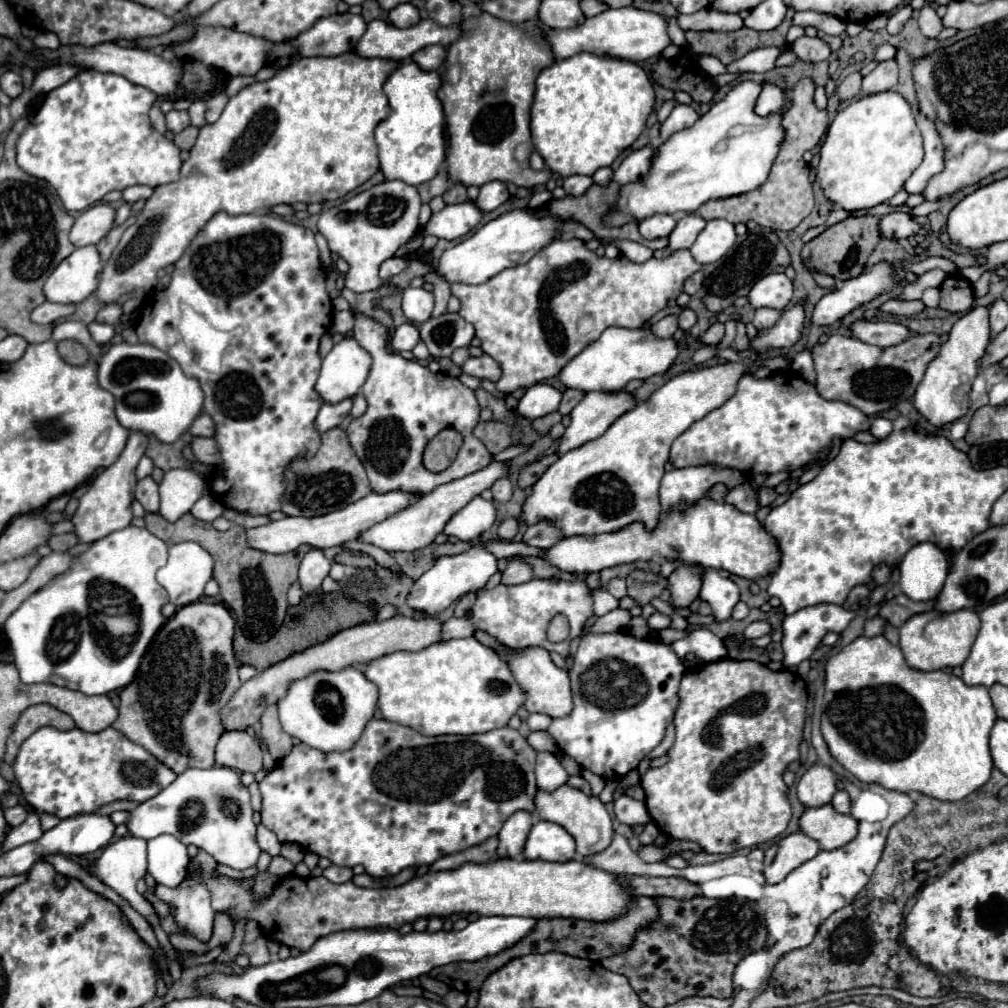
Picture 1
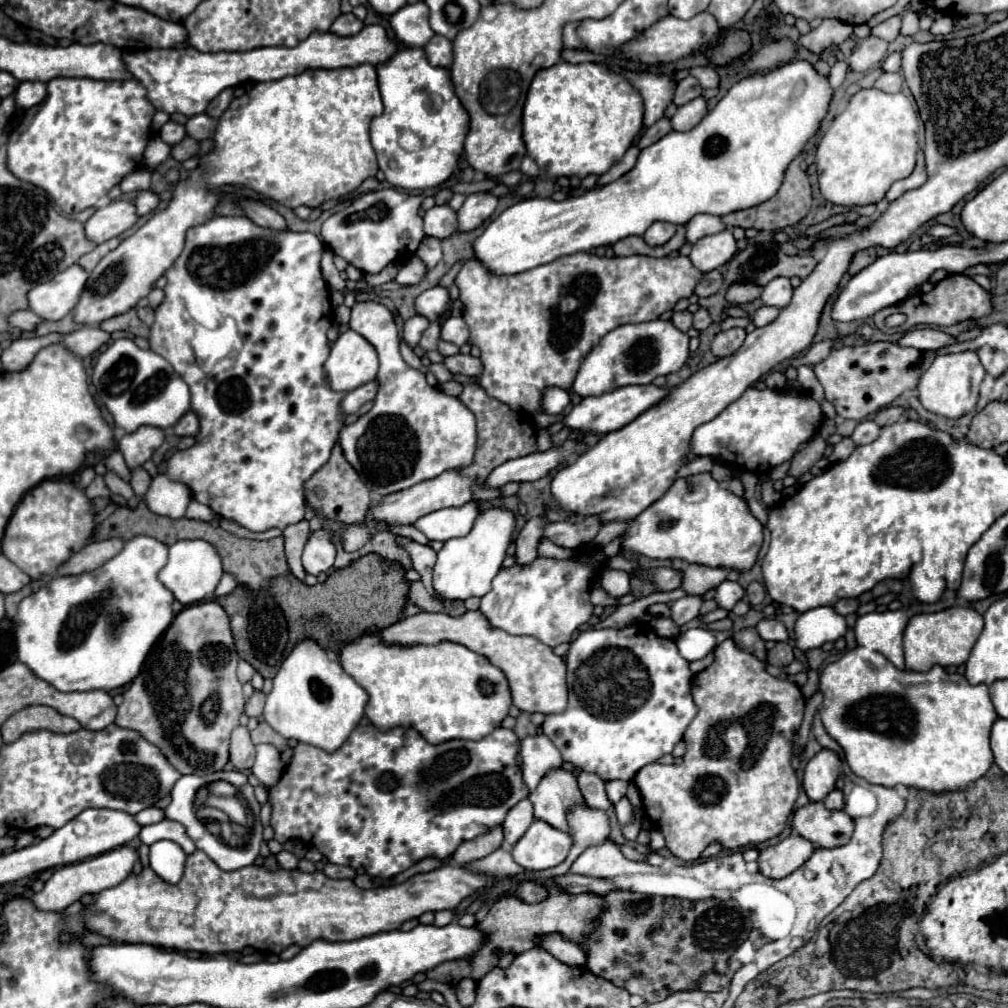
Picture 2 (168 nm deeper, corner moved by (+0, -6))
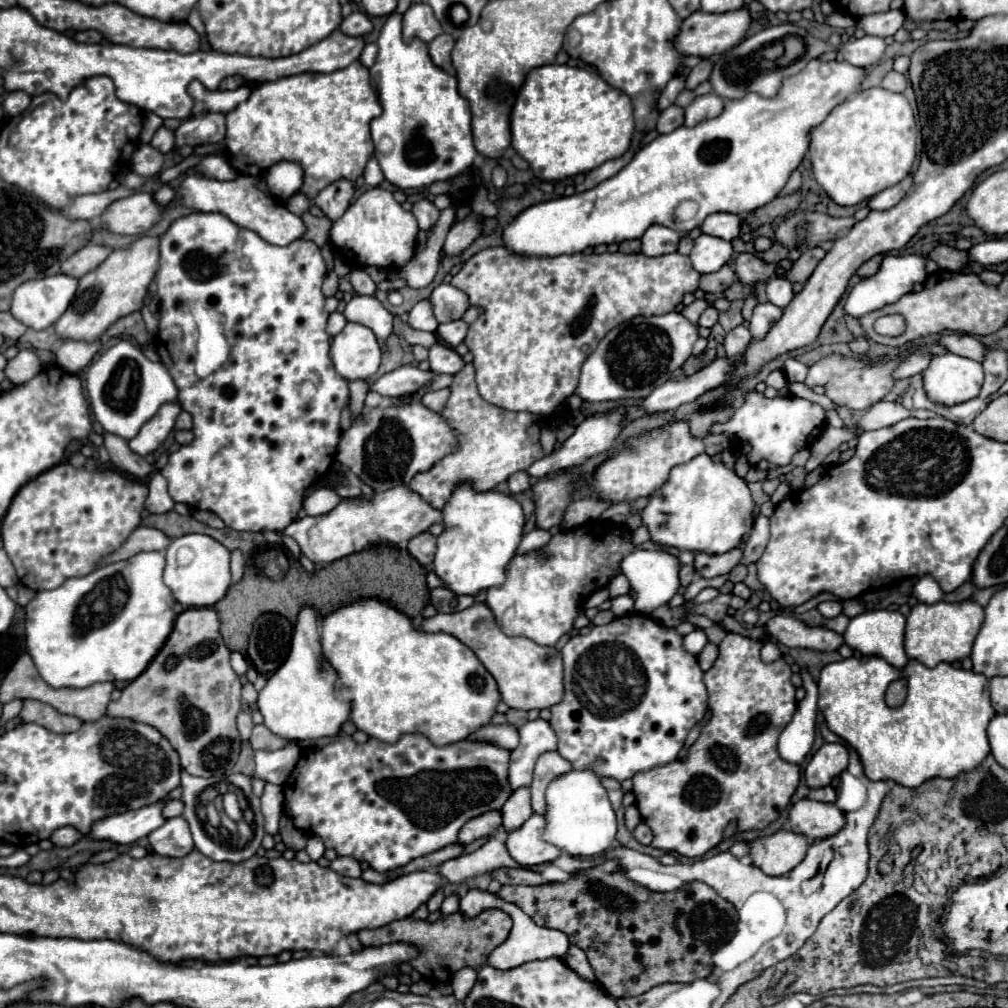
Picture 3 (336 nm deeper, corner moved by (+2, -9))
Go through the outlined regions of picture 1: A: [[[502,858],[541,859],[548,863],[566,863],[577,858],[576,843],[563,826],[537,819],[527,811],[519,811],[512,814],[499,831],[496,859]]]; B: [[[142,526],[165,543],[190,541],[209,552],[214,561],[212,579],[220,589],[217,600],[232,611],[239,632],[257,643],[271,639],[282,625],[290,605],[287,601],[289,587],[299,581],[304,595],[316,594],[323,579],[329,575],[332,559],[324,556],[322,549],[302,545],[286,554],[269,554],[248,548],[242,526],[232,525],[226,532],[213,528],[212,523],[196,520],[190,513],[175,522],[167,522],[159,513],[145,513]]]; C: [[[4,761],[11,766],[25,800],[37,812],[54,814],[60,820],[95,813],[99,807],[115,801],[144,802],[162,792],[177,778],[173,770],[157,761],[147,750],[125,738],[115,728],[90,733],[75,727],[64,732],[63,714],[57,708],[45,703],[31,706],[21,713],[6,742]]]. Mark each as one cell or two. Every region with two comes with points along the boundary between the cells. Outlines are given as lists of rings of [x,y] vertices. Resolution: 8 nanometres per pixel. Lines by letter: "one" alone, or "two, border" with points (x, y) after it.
A: two, border (537, 820), (532, 824), (528, 832), (520, 855), (521, 857)
B: two, border (311, 548), (299, 564), (297, 571), (298, 580)
C: two, border (62, 730), (48, 725), (40, 727), (21, 745), (13, 763), (10, 765)

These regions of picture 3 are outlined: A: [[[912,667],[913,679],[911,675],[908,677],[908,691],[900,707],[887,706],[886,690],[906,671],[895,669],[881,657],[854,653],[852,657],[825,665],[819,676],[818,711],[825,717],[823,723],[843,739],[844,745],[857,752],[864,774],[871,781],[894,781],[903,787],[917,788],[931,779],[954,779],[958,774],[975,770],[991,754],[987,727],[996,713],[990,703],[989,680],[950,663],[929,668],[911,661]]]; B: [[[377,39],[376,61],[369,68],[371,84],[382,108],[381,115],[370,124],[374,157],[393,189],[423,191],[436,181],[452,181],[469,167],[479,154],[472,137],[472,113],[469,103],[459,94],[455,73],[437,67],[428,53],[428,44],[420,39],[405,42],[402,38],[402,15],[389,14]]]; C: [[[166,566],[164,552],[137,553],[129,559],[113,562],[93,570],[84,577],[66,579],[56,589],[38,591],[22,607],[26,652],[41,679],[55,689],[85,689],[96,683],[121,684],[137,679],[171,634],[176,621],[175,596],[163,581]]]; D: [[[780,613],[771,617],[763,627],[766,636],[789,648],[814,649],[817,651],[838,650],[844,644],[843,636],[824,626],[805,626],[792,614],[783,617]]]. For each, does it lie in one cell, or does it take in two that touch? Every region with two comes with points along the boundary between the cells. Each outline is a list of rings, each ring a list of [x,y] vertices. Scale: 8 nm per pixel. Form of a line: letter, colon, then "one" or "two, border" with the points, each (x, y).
A: one
B: one
C: one
D: one

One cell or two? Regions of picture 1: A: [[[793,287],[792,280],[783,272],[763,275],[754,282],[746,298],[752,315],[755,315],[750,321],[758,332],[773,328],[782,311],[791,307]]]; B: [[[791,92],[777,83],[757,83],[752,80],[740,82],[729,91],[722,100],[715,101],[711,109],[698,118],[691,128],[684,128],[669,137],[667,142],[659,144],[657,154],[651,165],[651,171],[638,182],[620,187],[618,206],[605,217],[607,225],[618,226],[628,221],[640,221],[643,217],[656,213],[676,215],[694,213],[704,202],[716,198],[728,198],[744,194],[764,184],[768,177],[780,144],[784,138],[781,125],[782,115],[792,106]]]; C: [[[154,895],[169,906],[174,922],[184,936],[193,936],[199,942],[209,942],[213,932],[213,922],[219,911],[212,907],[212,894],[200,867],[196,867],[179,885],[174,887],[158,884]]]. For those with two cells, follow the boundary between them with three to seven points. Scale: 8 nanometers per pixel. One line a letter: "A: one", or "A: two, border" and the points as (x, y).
A: two, border (752, 310), (759, 307), (770, 307), (780, 313)
B: two, border (762, 83), (755, 98), (754, 112), (762, 116), (769, 114), (781, 115)
C: one

